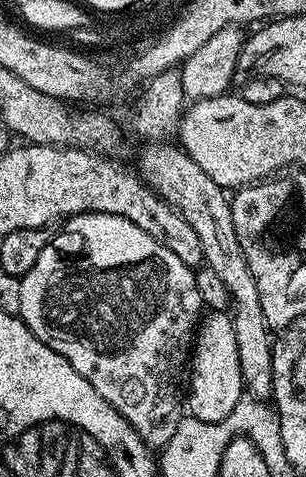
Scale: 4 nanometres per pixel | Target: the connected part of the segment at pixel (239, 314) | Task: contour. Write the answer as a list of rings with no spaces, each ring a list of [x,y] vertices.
[[[148,143],[143,146],[145,149],[140,153],[140,169],[138,176],[152,192],[159,195],[171,209],[198,235],[198,243],[202,245],[204,265],[226,283],[226,291],[230,305],[230,318],[234,329],[234,343],[237,344],[238,363],[240,364],[241,379],[244,381],[244,388],[253,398],[268,399],[272,395],[272,341],[270,330],[266,319],[262,315],[262,303],[258,303],[258,287],[254,287],[254,279],[250,275],[250,267],[246,267],[246,259],[242,247],[236,238],[234,221],[232,219],[232,207],[229,194],[190,155],[185,153],[176,143]]]

